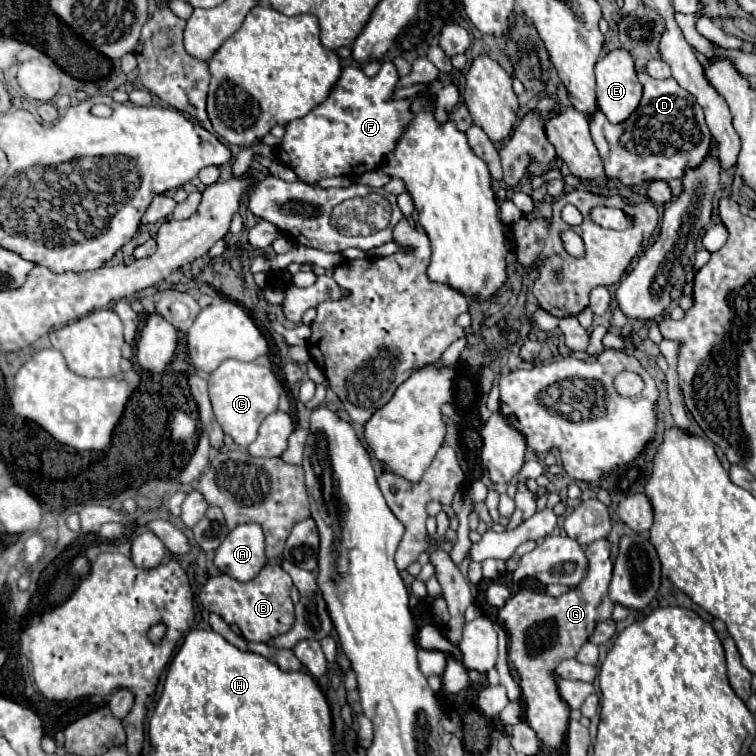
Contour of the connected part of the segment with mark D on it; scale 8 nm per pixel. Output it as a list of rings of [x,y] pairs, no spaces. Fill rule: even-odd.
[[[646,72],[638,74],[644,96],[638,108],[622,124],[610,124],[600,110],[588,116],[594,146],[600,152],[606,174],[628,188],[644,186],[652,180],[682,178],[684,170],[696,168],[710,154],[712,134],[706,126],[702,106],[674,78],[656,80]]]

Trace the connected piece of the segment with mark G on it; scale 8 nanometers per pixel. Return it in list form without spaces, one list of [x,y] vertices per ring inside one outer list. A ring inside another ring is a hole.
[[[598,540],[586,548],[588,558],[588,574],[586,578],[560,598],[552,598],[548,594],[538,594],[532,590],[520,590],[516,592],[504,608],[498,612],[498,622],[504,622],[504,628],[508,632],[508,660],[516,666],[520,676],[520,690],[522,690],[522,702],[524,702],[524,718],[526,724],[536,732],[536,736],[542,740],[542,744],[550,750],[556,750],[566,734],[568,728],[568,704],[560,698],[554,670],[556,666],[566,660],[574,658],[582,644],[590,638],[596,620],[606,620],[612,614],[614,604],[610,606],[608,596],[608,584],[612,578],[612,560],[610,560],[610,542]],[[550,624],[552,636],[550,642],[538,650],[530,648],[528,634],[532,628]]]

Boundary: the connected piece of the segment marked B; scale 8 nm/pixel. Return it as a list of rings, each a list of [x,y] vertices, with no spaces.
[[[266,564],[250,582],[236,582],[228,574],[208,578],[200,592],[200,602],[208,612],[222,616],[226,622],[238,624],[252,642],[268,642],[278,634],[286,634],[294,624],[294,603],[290,598],[292,578],[278,564]]]

